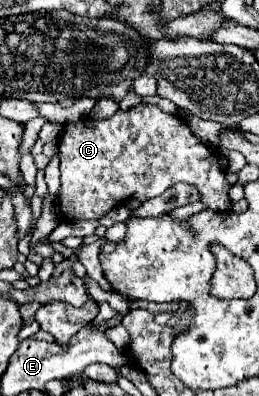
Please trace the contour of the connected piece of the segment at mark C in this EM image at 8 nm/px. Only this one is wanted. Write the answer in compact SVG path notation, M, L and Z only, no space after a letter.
M139 104L127 112L119 110L115 116L107 120L93 120L83 118L79 122L67 124L65 132L59 140L59 158L61 158L61 190L59 190L59 208L67 222L75 220L99 220L111 208L123 204L125 200L149 200L169 186L183 182L197 188L201 202L209 210L231 210L233 202L229 198L231 184L225 180L225 170L221 166L221 156L211 146L203 144L189 128L189 124L175 116L163 112L159 106L153 104Z

